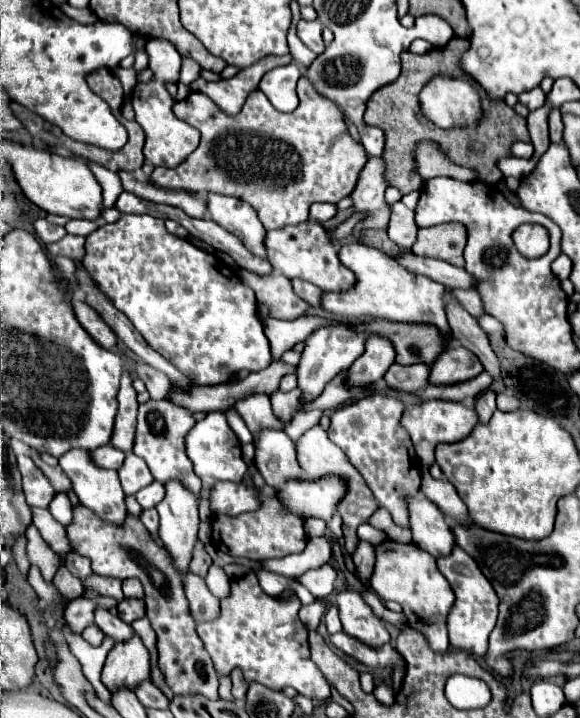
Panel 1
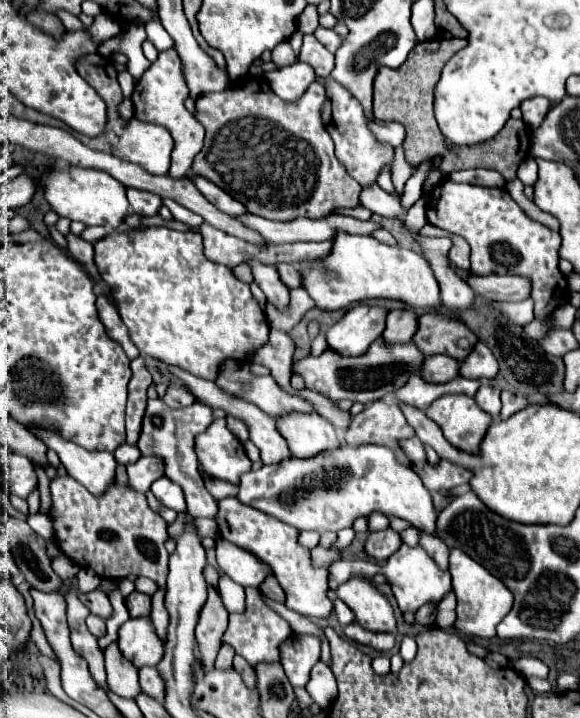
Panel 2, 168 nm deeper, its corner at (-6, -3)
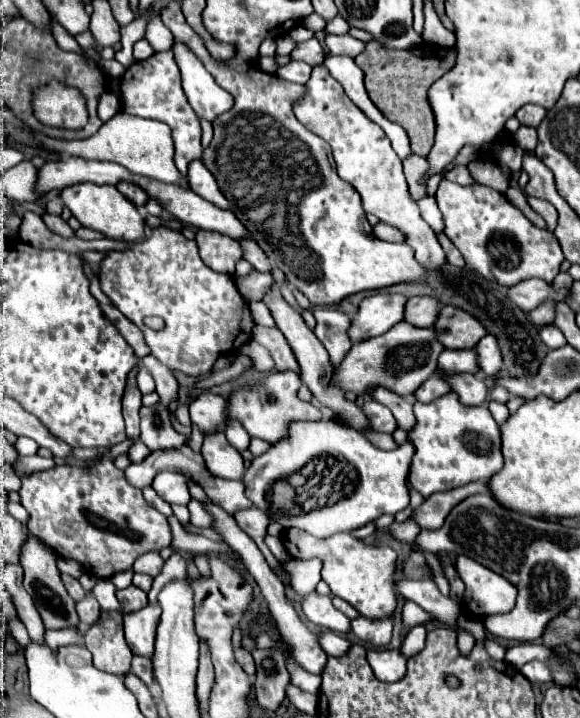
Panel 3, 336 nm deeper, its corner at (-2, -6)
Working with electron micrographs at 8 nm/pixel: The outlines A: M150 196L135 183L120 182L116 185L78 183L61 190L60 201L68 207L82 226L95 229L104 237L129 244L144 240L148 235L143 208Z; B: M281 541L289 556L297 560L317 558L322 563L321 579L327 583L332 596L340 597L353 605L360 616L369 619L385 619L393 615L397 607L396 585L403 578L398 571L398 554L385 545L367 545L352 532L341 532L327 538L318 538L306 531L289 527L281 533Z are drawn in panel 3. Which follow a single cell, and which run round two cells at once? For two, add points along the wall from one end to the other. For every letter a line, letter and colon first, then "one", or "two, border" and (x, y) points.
A: two, border (115, 185), (119, 191), (141, 210)
B: one

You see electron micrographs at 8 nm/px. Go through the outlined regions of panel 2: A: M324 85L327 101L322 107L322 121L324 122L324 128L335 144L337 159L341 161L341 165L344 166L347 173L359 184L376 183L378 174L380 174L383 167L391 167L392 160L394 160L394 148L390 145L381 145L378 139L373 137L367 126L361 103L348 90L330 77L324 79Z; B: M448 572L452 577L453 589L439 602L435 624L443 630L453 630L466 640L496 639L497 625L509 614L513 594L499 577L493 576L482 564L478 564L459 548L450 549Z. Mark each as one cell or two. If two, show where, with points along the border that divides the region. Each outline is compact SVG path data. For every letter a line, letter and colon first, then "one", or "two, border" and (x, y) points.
A: one
B: two, border (452, 589), (456, 597), (456, 617), (453, 622), (453, 629)

